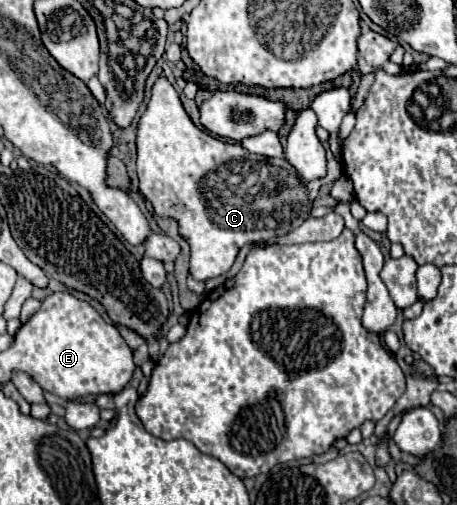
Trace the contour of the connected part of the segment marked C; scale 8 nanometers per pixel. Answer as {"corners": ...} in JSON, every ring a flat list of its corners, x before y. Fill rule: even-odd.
{"corners":[[158,77,152,85,152,97,146,111,138,119,136,129,136,167,138,167,138,189,152,203,156,215,172,217,178,221,180,237,190,245,190,275,196,281,208,281,224,275,240,247,254,241,268,241,276,235,294,231,302,221,308,219,312,199,308,195,308,183,286,159,268,159,248,153,238,143,226,143,200,131,186,115,180,97,166,77]]}

